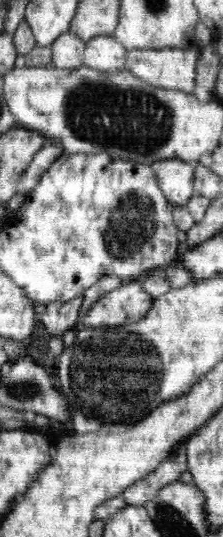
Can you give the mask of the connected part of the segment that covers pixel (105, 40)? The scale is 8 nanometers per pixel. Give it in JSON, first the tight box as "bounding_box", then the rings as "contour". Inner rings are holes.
{"bounding_box":[83,36,127,72],"contour":[[[97,36],[86,43],[83,62],[98,71],[116,72],[124,68],[127,54],[114,37]]]}

